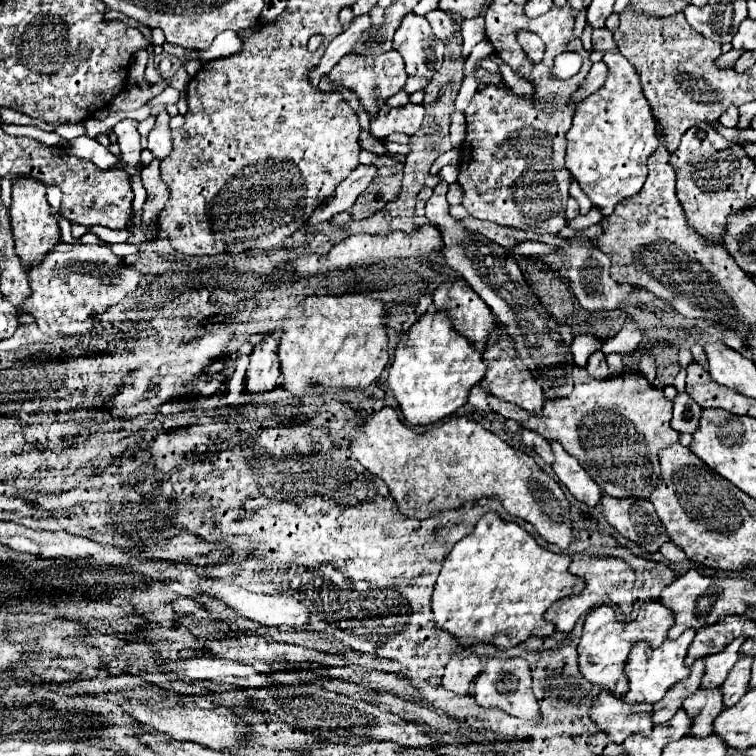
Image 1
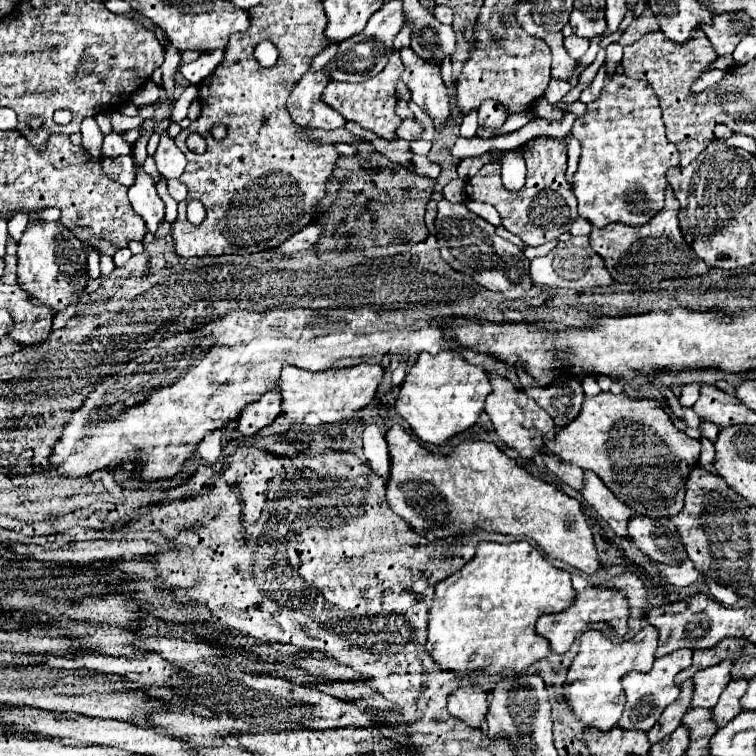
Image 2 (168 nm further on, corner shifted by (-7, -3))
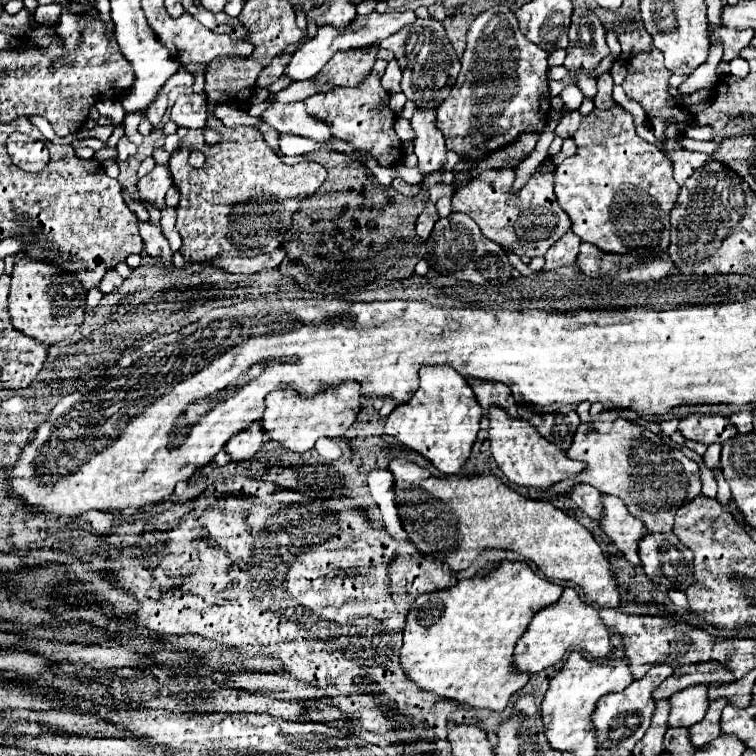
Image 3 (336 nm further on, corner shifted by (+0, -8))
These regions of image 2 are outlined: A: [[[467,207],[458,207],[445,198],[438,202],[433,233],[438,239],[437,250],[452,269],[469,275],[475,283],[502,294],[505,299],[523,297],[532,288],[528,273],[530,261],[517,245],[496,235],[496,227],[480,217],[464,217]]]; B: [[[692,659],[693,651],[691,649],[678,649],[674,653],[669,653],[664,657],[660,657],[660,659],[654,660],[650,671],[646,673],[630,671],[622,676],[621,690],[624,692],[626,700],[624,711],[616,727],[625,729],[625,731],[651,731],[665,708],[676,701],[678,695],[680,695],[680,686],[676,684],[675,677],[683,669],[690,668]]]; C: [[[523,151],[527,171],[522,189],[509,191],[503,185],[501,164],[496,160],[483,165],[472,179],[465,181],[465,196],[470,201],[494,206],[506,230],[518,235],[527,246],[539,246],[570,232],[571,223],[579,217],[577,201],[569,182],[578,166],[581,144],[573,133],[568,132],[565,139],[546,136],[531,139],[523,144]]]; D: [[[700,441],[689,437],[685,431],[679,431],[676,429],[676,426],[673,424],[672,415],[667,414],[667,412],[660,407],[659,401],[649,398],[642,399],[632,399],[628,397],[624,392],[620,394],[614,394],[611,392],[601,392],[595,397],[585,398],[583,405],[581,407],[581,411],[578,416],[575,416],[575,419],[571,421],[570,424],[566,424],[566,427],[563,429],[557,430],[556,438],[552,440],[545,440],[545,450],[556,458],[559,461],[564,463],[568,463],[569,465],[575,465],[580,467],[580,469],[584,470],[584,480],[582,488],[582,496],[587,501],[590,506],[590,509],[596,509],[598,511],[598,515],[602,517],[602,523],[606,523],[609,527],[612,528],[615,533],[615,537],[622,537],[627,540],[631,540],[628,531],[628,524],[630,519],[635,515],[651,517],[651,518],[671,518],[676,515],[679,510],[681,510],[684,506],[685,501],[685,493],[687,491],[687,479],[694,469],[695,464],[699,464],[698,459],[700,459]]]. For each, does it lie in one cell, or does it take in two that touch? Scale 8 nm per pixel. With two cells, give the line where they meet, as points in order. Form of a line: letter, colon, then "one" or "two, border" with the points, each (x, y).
A: one
B: one
C: two, border (565, 139), (565, 176), (569, 181)
D: two, border (585, 471), (592, 471), (635, 514)

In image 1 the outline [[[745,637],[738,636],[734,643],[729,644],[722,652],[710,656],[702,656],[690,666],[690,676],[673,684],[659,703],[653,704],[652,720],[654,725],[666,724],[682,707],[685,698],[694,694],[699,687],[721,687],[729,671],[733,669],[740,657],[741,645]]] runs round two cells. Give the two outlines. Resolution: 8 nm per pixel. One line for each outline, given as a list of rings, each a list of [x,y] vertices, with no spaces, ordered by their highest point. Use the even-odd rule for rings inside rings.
[[[738,636],[734,643],[729,644],[722,652],[716,652],[706,656],[704,665],[704,676],[700,681],[700,687],[717,688],[721,687],[729,671],[733,669],[740,657],[741,645],[745,642],[745,637]]]
[[[706,656],[695,660],[690,666],[690,676],[673,684],[663,699],[659,700],[659,703],[653,704],[652,720],[654,725],[666,724],[682,707],[685,698],[699,689],[700,681],[704,676],[704,665],[706,665]]]

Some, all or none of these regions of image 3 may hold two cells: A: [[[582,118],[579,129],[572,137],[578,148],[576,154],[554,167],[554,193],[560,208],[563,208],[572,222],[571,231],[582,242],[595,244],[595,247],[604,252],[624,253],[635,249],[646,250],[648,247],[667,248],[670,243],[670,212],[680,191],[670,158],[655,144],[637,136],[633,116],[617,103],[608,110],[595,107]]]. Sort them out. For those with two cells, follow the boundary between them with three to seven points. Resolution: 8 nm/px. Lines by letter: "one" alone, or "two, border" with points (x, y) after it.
A: one

